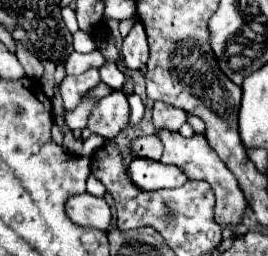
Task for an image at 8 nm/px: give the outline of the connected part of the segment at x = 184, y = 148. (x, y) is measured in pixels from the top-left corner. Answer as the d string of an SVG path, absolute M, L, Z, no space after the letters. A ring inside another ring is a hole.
M159 129L155 135L163 141L163 157L161 157L163 163L173 163L173 165L181 167L189 179L203 179L213 187L215 199L217 199L215 221L221 227L229 227L229 225L239 223L243 209L247 207L247 201L245 201L245 197L237 185L235 175L227 169L227 165L219 159L219 155L213 153L207 139L203 135L197 135L197 133L193 137L183 137L179 131L169 131L169 129Z

